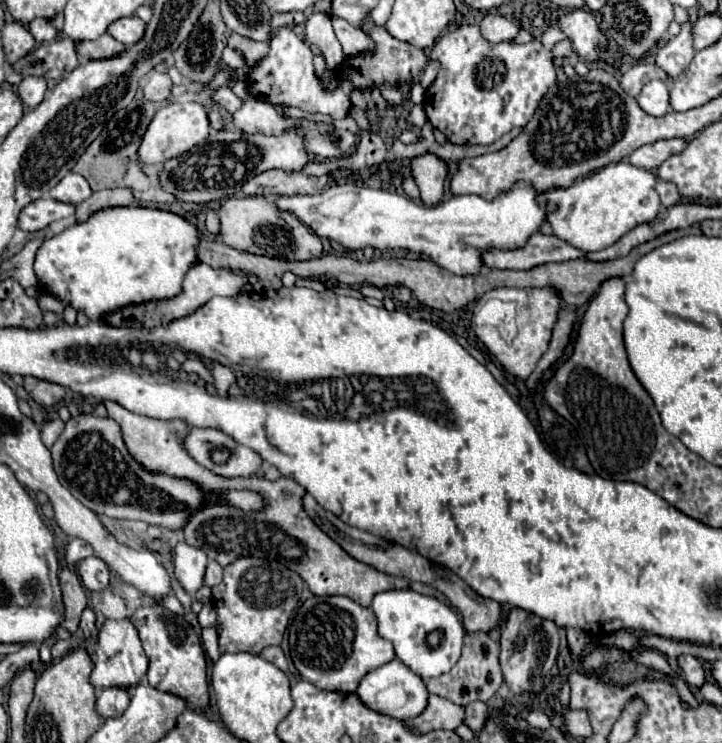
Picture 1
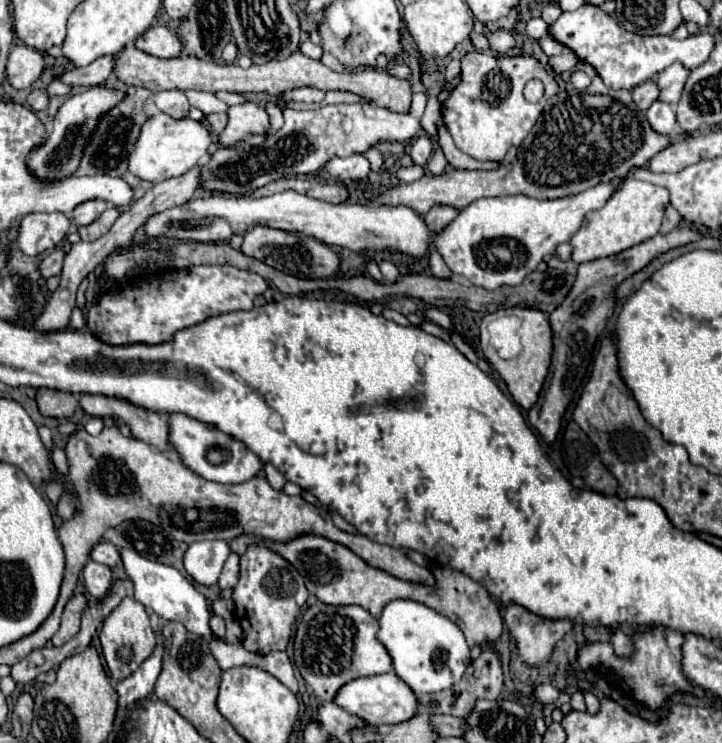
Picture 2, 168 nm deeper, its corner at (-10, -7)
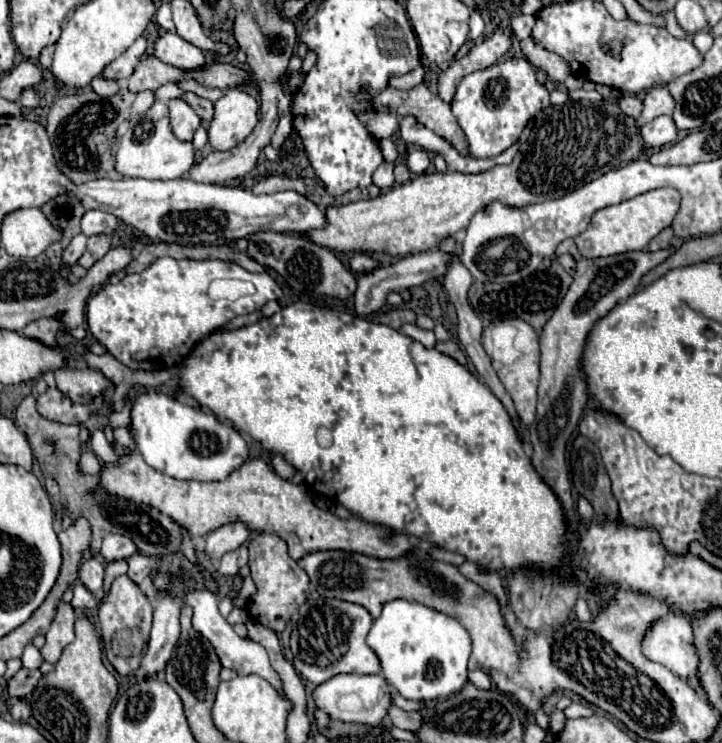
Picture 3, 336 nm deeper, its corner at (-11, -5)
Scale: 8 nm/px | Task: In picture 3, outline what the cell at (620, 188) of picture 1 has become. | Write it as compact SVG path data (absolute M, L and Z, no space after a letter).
M658 188L650 190L646 194L640 194L636 198L630 198L626 202L620 202L618 206L608 206L598 210L586 232L574 238L576 248L584 258L600 258L600 256L616 256L624 252L644 250L648 242L660 234L660 230L672 226L674 216L680 208L680 194L674 188Z

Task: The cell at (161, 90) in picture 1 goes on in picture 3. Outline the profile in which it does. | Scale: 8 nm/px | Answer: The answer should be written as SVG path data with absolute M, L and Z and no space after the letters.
M170 100L170 126L176 138L184 140L184 142L192 142L194 132L200 126L200 118L198 114L184 102L184 100Z

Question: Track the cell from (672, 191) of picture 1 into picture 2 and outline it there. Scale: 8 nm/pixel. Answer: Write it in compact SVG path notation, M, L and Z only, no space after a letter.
M669 204L667 206L667 210L665 210L665 218L663 218L663 226L661 226L661 232L665 234L665 232L671 232L673 228L677 228L679 224L681 224L681 216L679 216L679 212Z

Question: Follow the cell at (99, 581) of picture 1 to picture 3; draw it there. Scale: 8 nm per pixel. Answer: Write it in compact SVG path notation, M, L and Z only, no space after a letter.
M88 558L80 566L80 580L96 598L102 596L102 578L104 578L104 566L98 558Z

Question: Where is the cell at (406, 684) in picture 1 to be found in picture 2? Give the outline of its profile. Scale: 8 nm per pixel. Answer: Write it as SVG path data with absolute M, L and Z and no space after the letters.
M395 672L357 678L357 680L345 684L339 690L335 704L339 704L347 712L363 718L367 724L373 724L373 726L401 724L403 720L411 720L411 716L419 714L419 706L421 706L415 692L411 692L411 688L407 688L407 684L403 684L403 680L399 680L399 676L395 676Z

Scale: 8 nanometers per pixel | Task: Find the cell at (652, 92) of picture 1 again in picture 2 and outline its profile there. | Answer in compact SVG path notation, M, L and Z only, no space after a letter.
M655 100L651 104L651 108L647 110L647 120L651 124L651 128L659 134L673 134L677 130L677 118L675 118L675 110L671 104Z

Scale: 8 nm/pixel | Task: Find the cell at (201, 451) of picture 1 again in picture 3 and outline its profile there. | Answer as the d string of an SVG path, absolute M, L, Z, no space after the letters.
M146 392L134 400L128 432L148 466L178 480L224 480L248 460L248 446L238 430L200 406L182 404L160 392Z

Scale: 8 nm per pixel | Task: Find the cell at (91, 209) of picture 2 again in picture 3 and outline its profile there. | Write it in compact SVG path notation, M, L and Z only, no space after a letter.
M88 210L82 218L82 232L86 236L98 236L98 234L114 236L116 228L118 228L118 220L112 214L100 210Z

